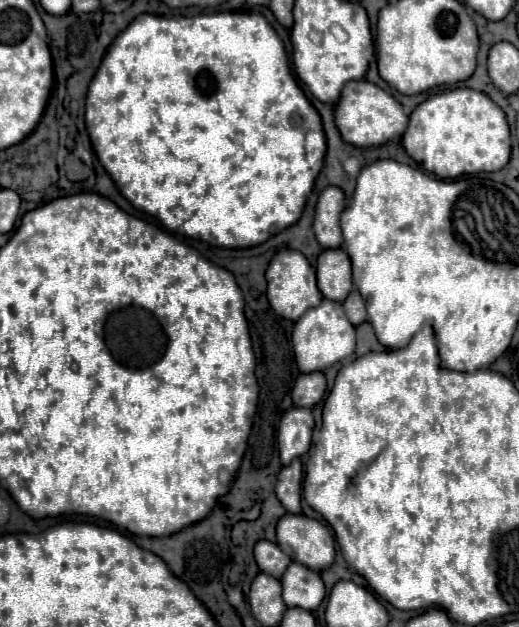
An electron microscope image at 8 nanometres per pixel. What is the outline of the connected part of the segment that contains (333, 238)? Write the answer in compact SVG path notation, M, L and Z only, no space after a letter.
M326 187L320 193L320 199L316 203L314 233L318 243L326 249L336 249L342 245L340 213L344 205L346 205L346 197L340 187Z

